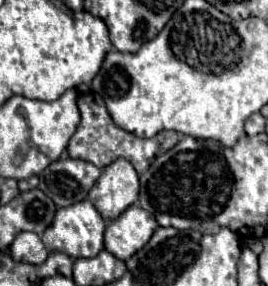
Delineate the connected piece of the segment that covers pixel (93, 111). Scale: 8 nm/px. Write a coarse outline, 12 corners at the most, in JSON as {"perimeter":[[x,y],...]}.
{"perimeter":[[94,91],[78,97],[82,123],[68,153],[98,167],[124,157],[144,173],[178,141],[136,137],[112,121]]}

